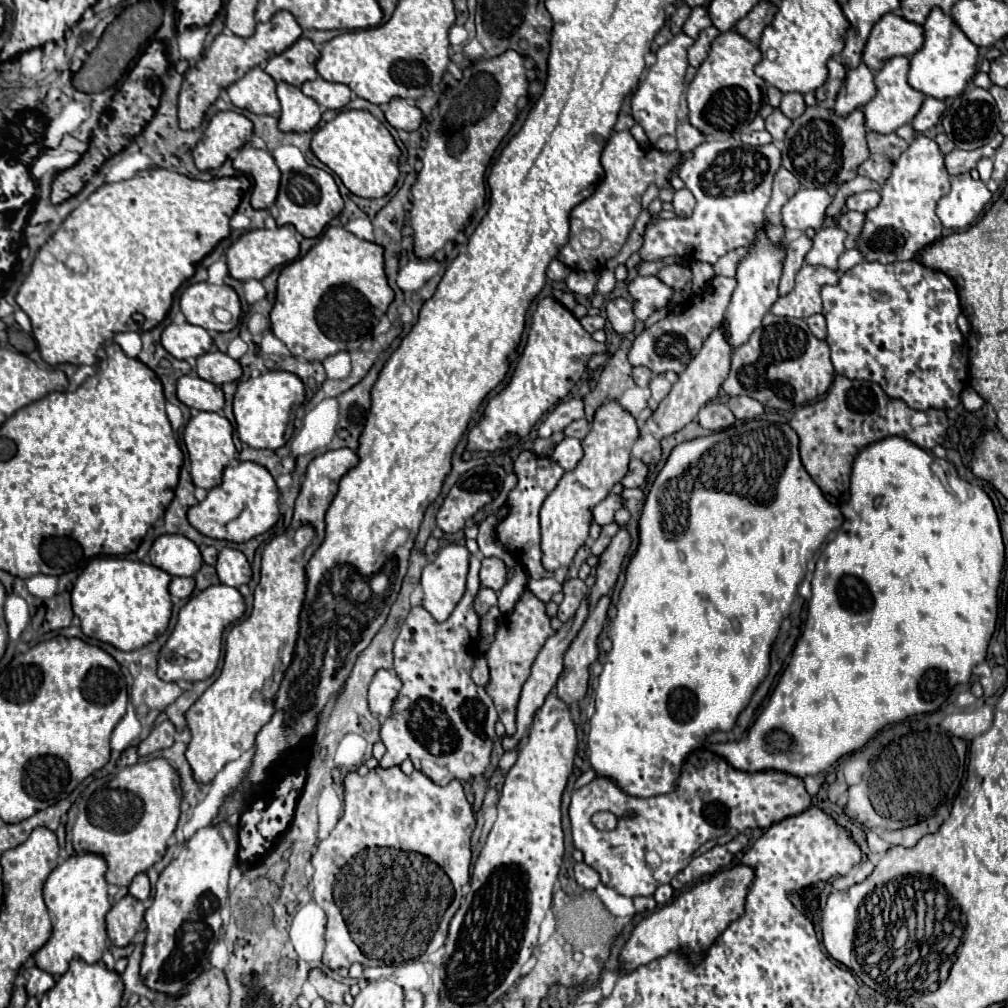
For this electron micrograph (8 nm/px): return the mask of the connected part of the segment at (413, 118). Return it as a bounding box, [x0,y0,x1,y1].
[383,97,421,131]

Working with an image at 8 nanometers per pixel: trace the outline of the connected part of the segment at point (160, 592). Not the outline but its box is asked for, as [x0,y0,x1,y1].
[71,557,171,651]

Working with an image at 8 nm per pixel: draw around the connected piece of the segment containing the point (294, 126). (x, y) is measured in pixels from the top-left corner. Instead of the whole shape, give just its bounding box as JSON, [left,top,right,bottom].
[277,83,321,133]

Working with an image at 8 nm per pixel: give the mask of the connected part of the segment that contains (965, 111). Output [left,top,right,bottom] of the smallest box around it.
[941,87,999,151]

